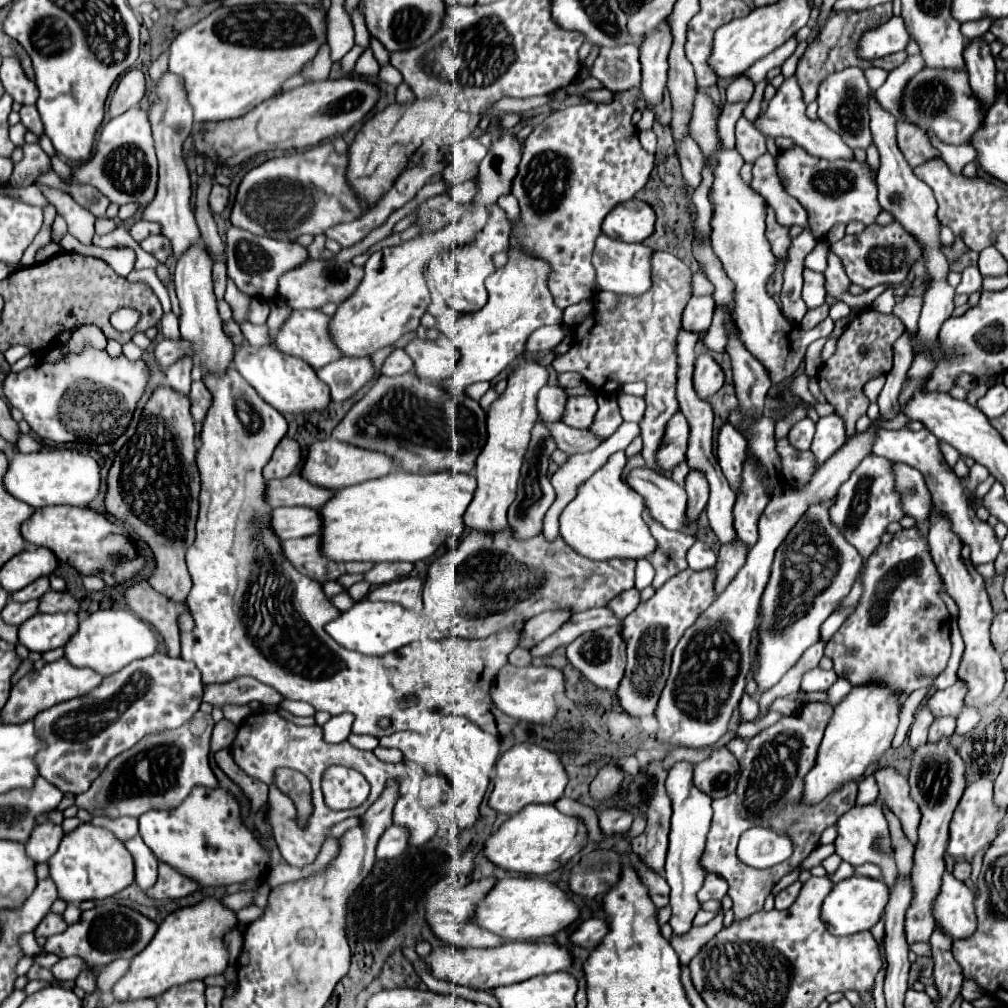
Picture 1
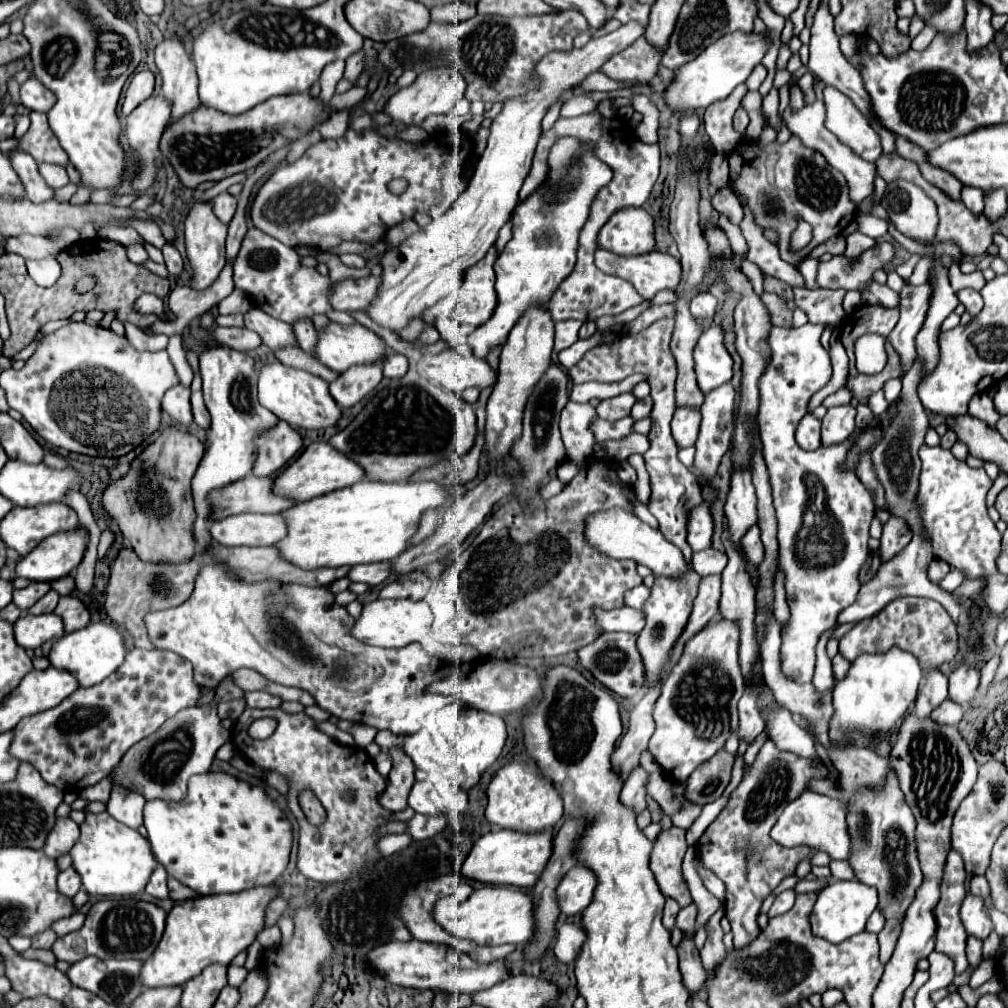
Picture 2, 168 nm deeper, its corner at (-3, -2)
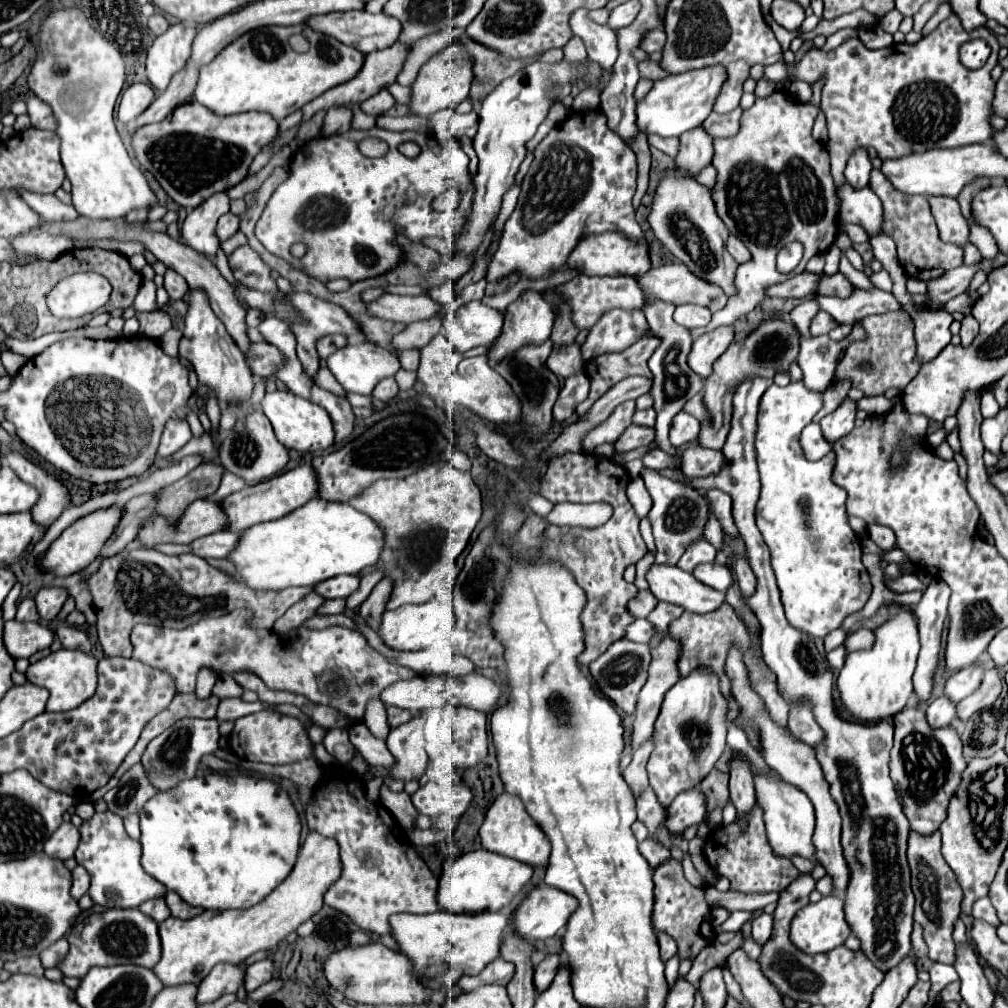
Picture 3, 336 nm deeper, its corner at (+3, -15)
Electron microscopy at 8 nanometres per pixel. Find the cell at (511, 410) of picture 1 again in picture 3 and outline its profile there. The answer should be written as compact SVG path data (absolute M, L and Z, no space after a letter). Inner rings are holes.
M525 290L507 308L503 332L493 344L489 364L495 366L499 358L503 358L507 352L515 352L515 348L521 348L523 344L541 344L543 340L547 340L551 336L553 320L553 308L543 298L543 294Z

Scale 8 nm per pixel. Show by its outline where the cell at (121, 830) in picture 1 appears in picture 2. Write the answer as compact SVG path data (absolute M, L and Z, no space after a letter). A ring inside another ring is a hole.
M113 787L111 799L107 803L107 811L119 823L131 829L139 829L143 825L143 805L145 799L141 795L131 793L123 787Z

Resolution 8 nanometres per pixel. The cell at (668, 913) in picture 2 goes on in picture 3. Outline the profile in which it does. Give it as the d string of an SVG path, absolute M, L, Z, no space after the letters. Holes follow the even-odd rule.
M661 932L661 934L657 934L657 940L659 940L659 952L661 952L663 962L667 962L671 956L677 954L677 944L675 944L675 940L671 940L671 936Z

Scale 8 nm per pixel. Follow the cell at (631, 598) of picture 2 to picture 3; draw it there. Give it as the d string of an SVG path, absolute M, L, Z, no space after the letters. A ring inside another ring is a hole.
M641 590L631 602L629 602L629 610L635 618L647 618L653 608L657 606L657 598L651 594L651 590Z

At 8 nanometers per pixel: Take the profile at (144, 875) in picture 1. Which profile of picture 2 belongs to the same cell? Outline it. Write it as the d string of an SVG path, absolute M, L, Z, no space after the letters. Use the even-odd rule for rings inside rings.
M157 863L145 891L151 895L151 897L157 897L157 899L167 899L169 897L169 891L167 891L167 871L161 863Z

